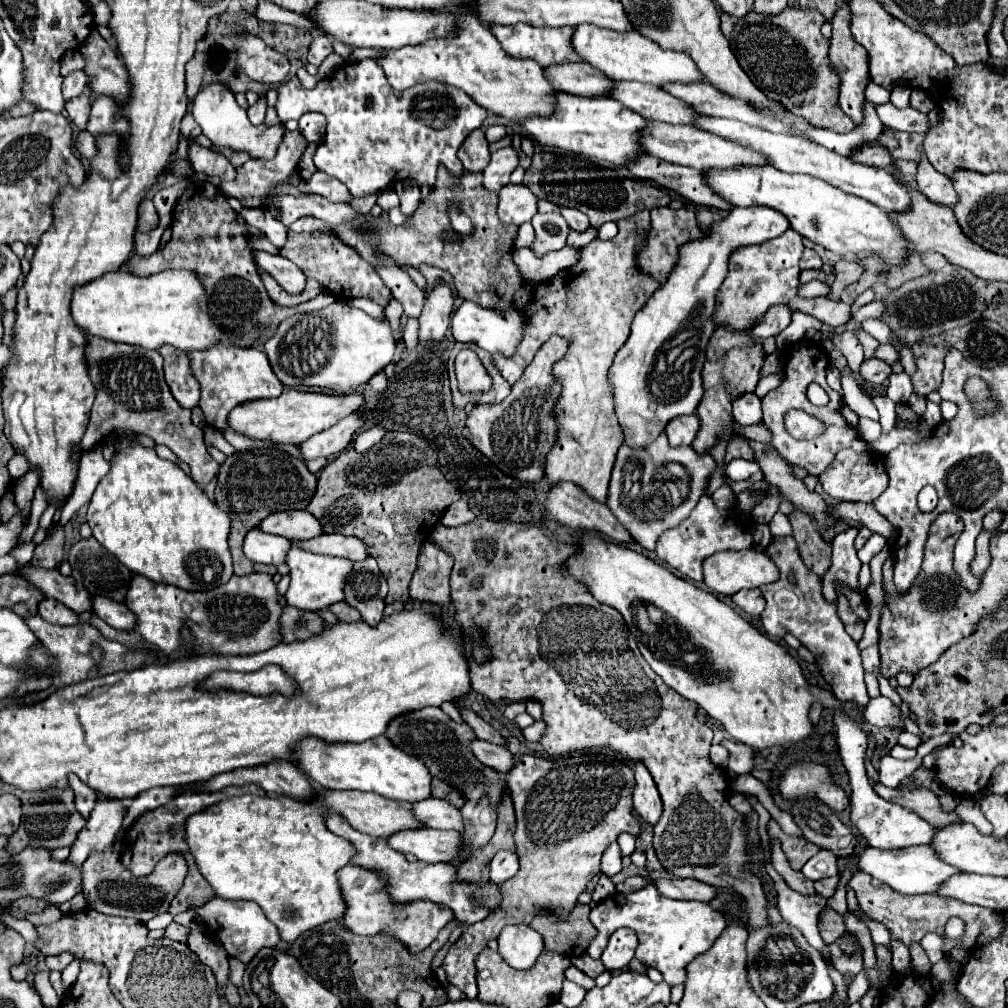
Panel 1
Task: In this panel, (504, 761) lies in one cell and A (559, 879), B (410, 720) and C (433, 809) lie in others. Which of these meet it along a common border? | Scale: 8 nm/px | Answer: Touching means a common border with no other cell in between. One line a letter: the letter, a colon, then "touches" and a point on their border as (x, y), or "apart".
A: touches (512, 766)
B: touches (482, 762)
C: apart

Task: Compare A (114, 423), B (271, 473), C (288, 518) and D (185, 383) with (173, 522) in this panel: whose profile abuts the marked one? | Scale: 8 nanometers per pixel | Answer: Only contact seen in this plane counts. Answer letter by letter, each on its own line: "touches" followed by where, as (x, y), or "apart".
A: touches (196, 482)
B: touches (228, 532)
C: apart
D: apart

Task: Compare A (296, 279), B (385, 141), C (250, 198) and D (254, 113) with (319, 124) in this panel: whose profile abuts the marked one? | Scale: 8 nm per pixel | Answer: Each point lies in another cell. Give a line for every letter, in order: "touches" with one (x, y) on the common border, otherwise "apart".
A: apart
B: touches (326, 121)
C: touches (303, 136)
D: apart

